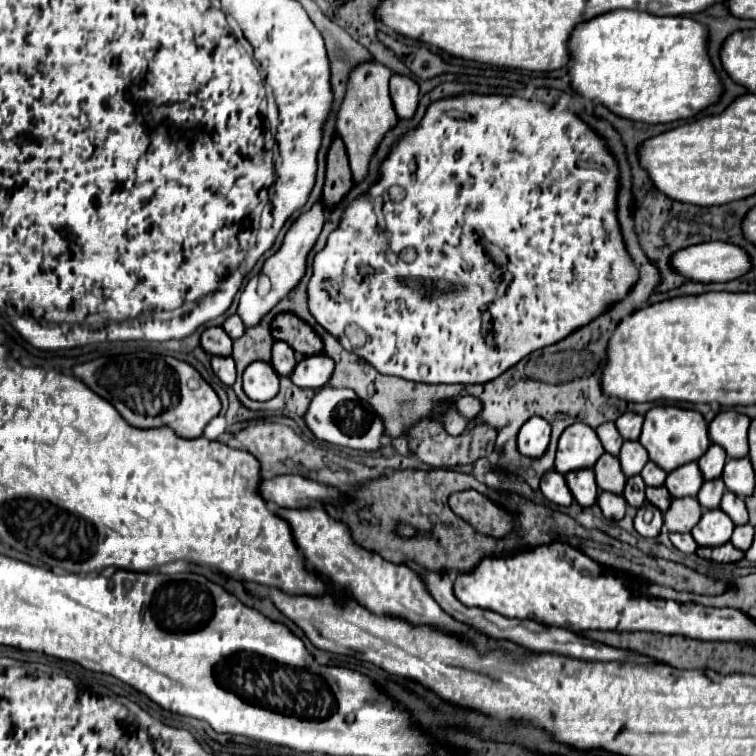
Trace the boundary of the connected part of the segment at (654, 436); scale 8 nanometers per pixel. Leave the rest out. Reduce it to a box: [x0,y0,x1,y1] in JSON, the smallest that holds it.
[640,406,708,472]

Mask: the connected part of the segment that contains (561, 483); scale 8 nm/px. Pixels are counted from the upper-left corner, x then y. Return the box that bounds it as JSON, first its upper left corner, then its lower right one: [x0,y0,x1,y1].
[540,472,572,506]

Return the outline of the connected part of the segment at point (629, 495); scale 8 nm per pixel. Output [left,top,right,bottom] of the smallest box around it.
[622,476,646,508]

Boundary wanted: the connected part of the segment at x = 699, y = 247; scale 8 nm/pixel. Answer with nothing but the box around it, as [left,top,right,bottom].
[670,242,752,282]

